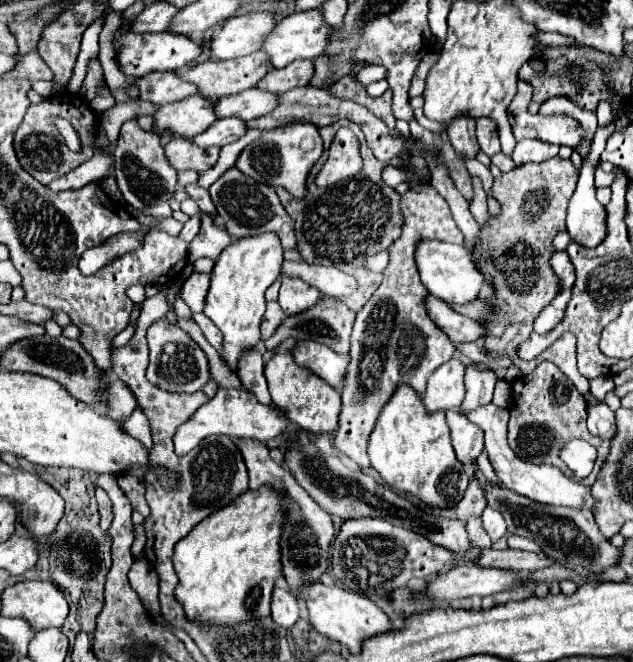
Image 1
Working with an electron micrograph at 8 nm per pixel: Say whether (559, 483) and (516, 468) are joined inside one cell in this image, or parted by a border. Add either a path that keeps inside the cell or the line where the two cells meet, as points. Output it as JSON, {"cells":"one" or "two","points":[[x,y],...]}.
{"cells":"one","points":[[537,476]]}

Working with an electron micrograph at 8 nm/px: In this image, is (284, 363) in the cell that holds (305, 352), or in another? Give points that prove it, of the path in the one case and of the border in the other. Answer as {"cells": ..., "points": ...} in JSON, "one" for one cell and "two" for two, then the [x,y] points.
{"cells":"two","points":[[291,352],[298,365],[303,365],[305,368],[310,369],[312,373],[324,379],[328,385],[340,391]]}

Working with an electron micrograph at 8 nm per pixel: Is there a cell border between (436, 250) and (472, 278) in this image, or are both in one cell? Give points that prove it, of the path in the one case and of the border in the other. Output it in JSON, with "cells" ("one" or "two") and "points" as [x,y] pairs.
{"cells":"one","points":[[451,265]]}

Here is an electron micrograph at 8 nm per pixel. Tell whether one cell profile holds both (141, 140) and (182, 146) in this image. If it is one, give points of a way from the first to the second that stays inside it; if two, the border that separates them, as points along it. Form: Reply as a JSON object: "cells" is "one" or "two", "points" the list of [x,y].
{"cells":"two","points":[[165,144],[164,151],[168,156],[169,164],[172,165],[174,169],[177,169],[177,172]]}

